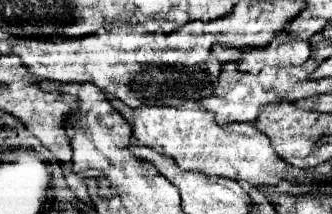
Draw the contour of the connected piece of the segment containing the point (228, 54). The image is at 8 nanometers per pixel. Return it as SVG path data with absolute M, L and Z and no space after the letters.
M300 40L278 47L266 46L246 49L215 45L212 51L220 63L236 62L239 64L239 70L246 70L251 74L258 74L264 66L298 66L310 58L310 44L300 42Z

